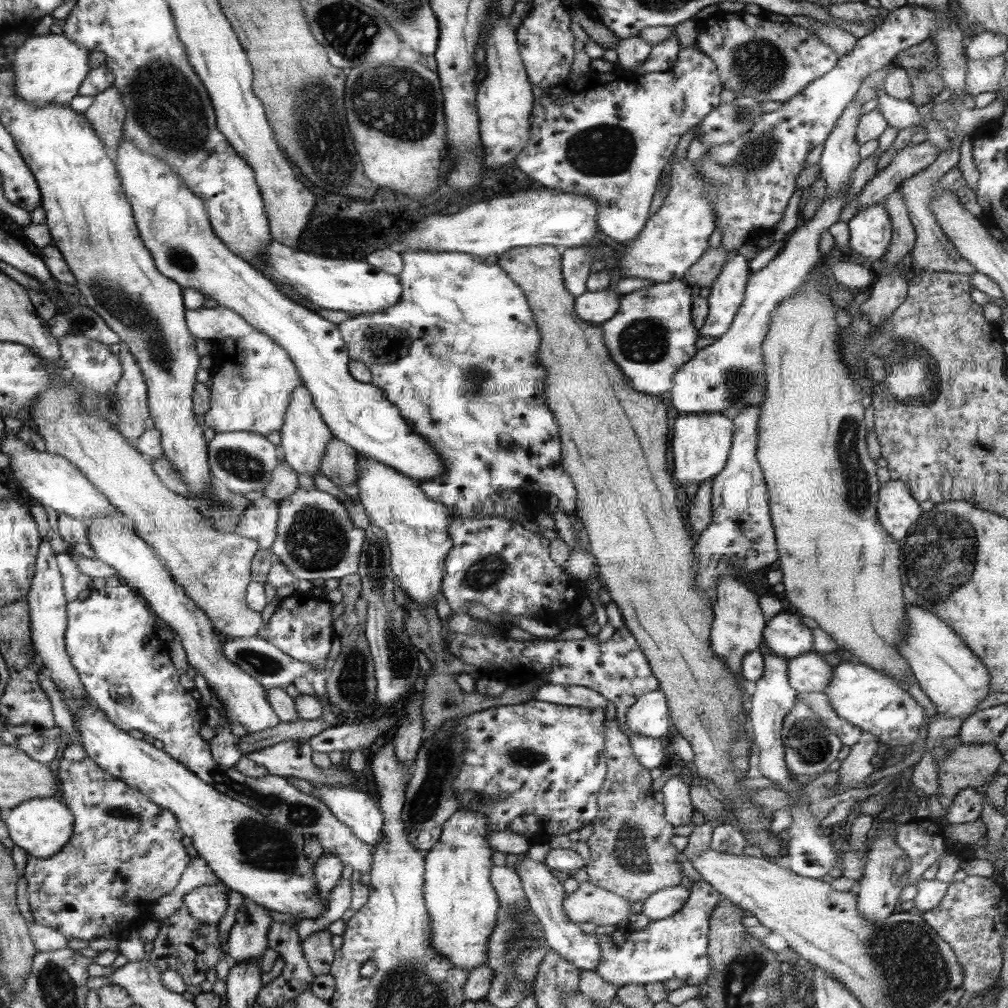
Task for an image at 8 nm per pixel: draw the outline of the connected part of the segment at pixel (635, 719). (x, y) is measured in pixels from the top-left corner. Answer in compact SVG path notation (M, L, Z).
M660 688L640 696L628 709L626 720L630 732L659 739L666 736L673 725L667 698Z

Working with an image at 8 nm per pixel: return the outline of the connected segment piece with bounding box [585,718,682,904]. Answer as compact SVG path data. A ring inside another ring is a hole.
M615 718L605 721L604 736L608 768L605 783L598 793L599 813L591 822L594 833L586 840L590 849L590 859L587 860L585 871L590 877L590 882L599 888L614 892L631 904L638 901L644 902L657 891L681 885L682 865L675 857L679 852L669 843L670 838L675 835L674 826L664 816L664 805L654 799L655 791L652 789L650 769L644 768L639 763L627 734L618 728Z

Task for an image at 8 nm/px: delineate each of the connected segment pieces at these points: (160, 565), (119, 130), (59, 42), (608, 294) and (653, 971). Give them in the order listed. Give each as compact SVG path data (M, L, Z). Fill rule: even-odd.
M119 511L108 517L96 517L88 525L88 539L95 552L95 558L106 562L117 570L123 584L138 589L148 601L150 608L158 613L161 625L178 635L185 648L189 665L204 675L209 687L222 701L228 718L237 724L242 724L248 733L268 731L269 728L280 724L281 719L273 711L268 701L268 691L257 677L242 672L242 668L228 660L222 647L225 639L213 628L210 617L193 601L193 599L174 580L172 574L165 567L165 561L156 556L153 547L140 536L126 528L126 518Z
M112 86L94 96L94 102L84 116L97 131L115 160L115 152L123 134L123 122L127 110L120 89Z
M31 32L20 48L17 48L14 61L10 62L16 78L16 89L27 103L38 105L63 104L78 95L81 84L89 76L90 50L82 48L63 34L34 34Z
M610 288L598 292L587 290L575 297L576 314L586 322L601 325L618 312L620 297Z
M705 881L694 882L693 884L690 897L679 912L662 920L651 920L646 928L634 928L631 926L630 920L615 926L597 927L594 937L598 939L601 957L594 973L606 982L618 987L627 984L663 983L665 980L672 980L672 978L682 978L686 985L702 984L710 976L712 970L710 957L707 953L708 934L710 932L709 920L714 908L720 902L720 895L711 884Z

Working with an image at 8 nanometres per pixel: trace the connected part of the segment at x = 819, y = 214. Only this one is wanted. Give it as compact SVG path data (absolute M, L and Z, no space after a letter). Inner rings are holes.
M853 180L840 188L833 196L826 196L814 216L808 222L802 222L785 239L783 248L774 258L756 273L750 274L745 295L734 316L730 328L717 341L698 349L692 360L686 361L672 377L670 404L680 414L720 414L734 408L744 412L744 408L761 406L766 396L766 378L762 358L762 341L766 338L773 310L783 298L801 291L809 272L823 260L818 250L820 236L838 222L846 202Z

